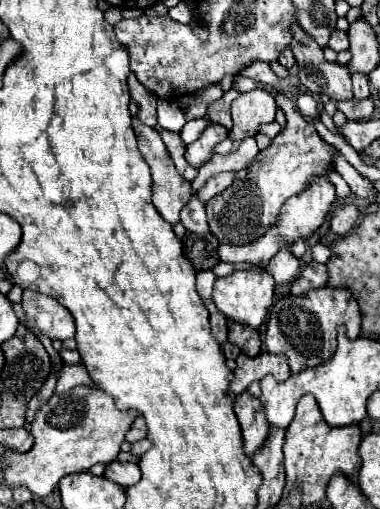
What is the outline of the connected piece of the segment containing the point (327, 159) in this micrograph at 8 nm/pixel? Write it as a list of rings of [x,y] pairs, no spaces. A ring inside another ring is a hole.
[[[276,92],[274,98],[286,114],[286,128],[272,140],[266,150],[258,152],[256,160],[248,168],[236,172],[236,178],[228,190],[214,196],[206,204],[210,232],[222,244],[248,244],[264,236],[268,226],[276,222],[282,204],[290,196],[306,190],[316,176],[326,178],[328,170],[334,170],[336,148],[318,136],[314,126],[296,108],[296,102],[292,102],[282,92]]]

